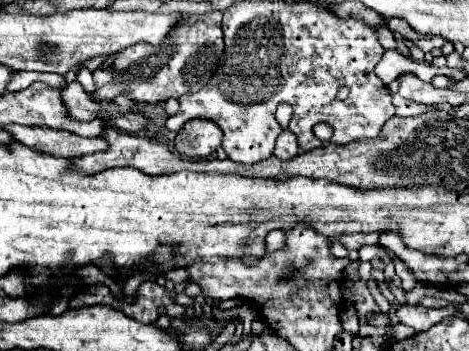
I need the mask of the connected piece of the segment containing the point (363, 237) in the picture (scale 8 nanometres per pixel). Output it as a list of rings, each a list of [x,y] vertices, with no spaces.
[[[370,232],[370,234],[342,234],[340,242],[346,250],[358,250],[364,244],[378,244],[380,232]]]

